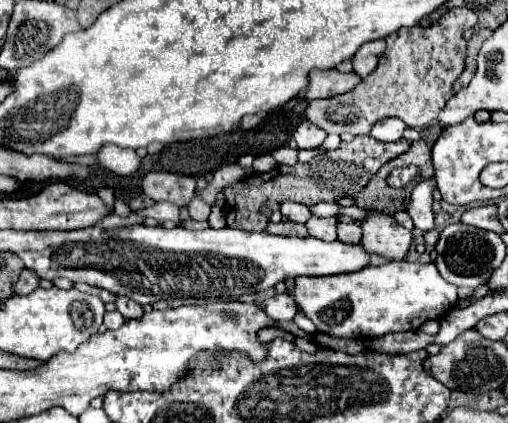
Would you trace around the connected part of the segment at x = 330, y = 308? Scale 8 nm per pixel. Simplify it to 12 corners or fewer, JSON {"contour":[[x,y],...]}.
{"contour":[[433,263],[297,277],[317,331],[417,331],[455,307]]}

